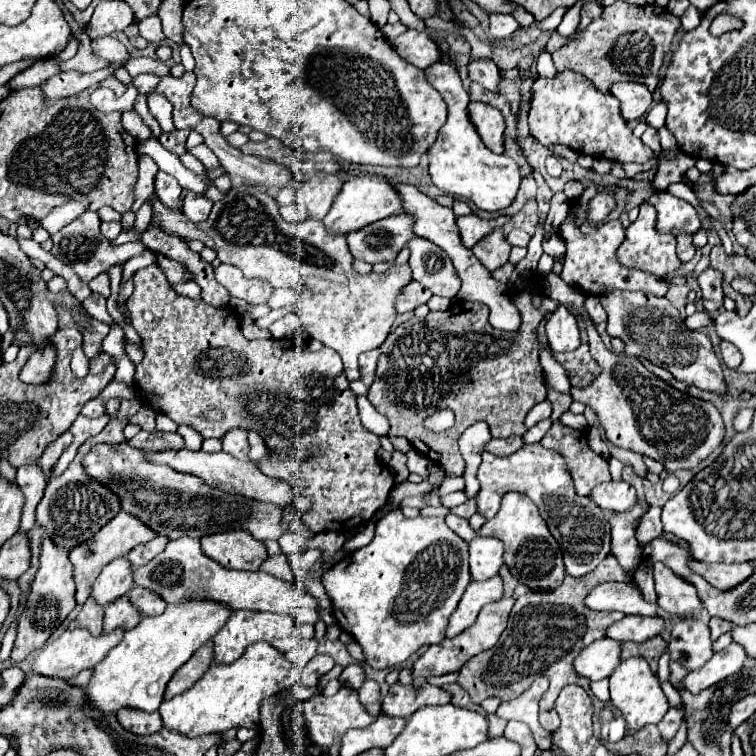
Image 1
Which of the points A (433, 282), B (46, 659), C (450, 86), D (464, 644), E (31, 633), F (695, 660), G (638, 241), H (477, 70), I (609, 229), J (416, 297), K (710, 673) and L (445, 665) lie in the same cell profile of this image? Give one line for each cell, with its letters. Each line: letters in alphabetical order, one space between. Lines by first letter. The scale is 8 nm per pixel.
A
B
C
D L
E
F
G
H
I
J
K

